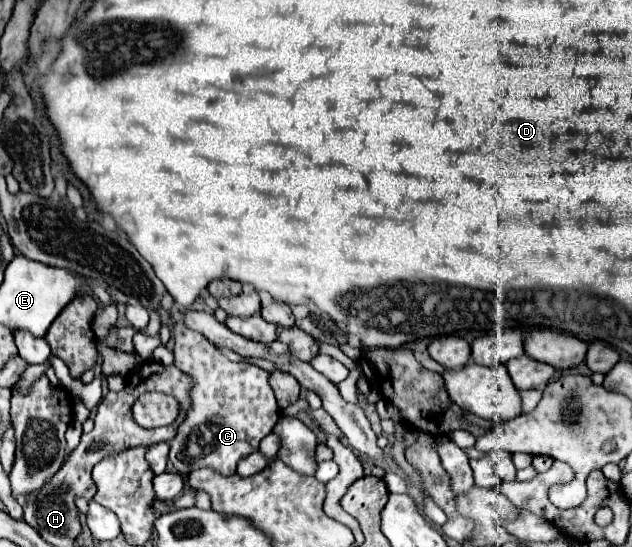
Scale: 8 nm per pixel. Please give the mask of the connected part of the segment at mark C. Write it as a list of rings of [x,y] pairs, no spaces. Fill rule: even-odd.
[[[182,322],[174,328],[174,340],[174,364],[194,378],[194,406],[180,424],[178,434],[170,440],[170,462],[182,476],[198,468],[232,476],[238,460],[256,452],[260,440],[272,432],[280,418],[280,408],[268,384],[268,372],[254,364],[230,362],[206,336],[186,328]]]

